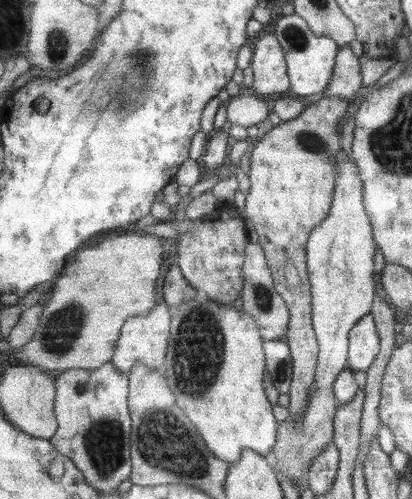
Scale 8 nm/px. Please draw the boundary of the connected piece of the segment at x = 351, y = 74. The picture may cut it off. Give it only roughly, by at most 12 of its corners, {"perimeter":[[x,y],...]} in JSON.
{"perimeter":[[340,49],[334,80],[322,96],[356,99],[364,84],[360,56]]}

